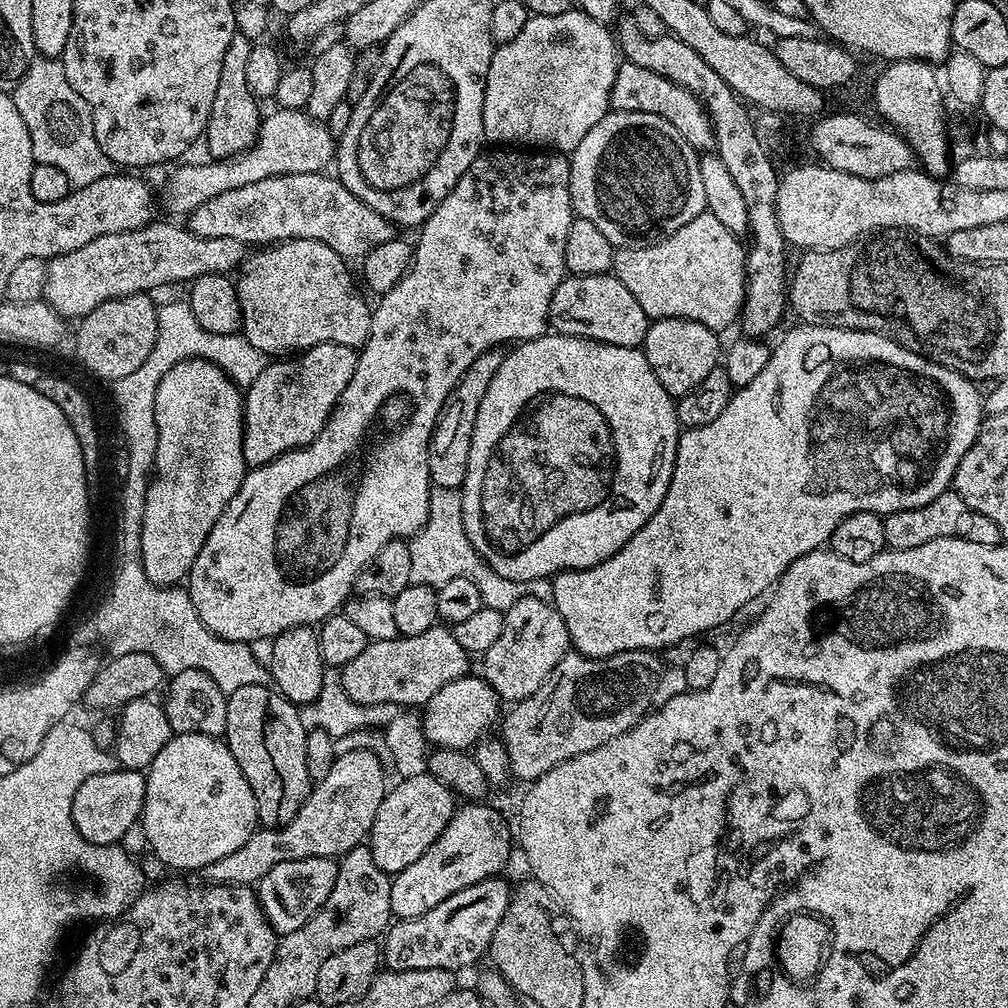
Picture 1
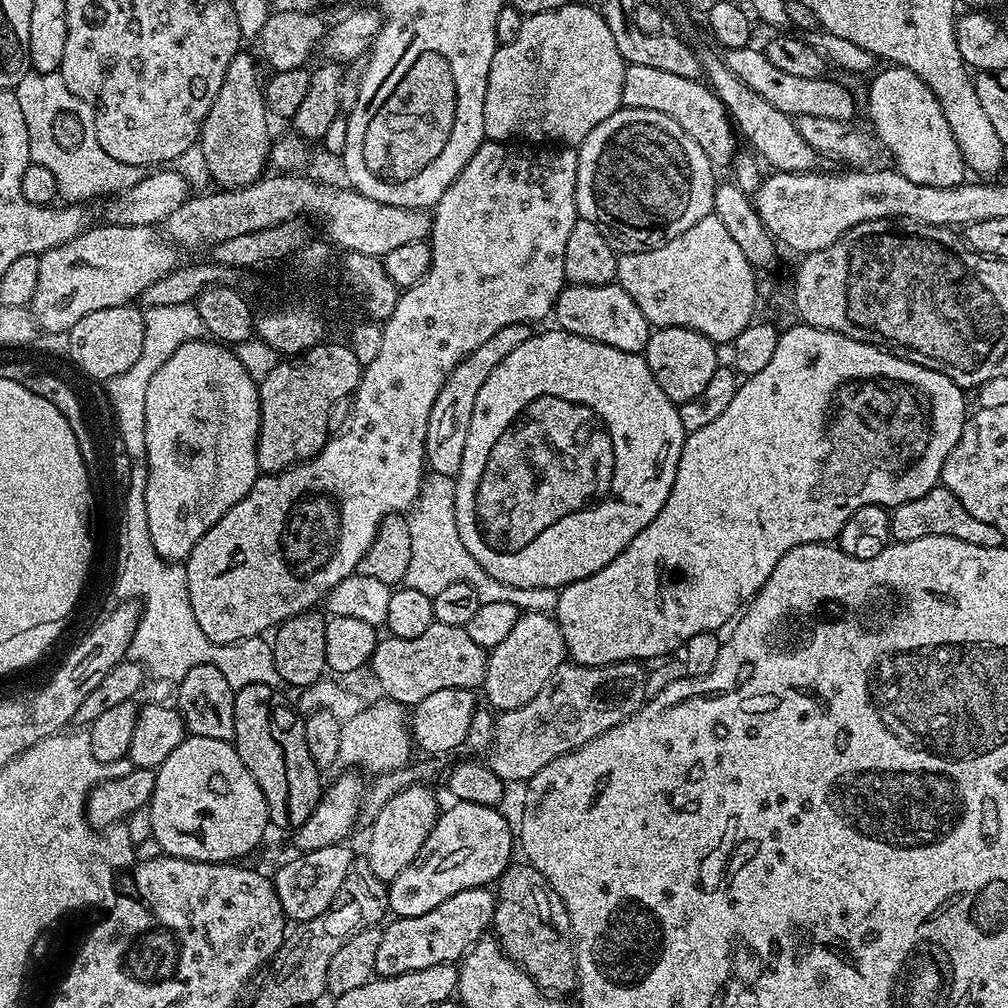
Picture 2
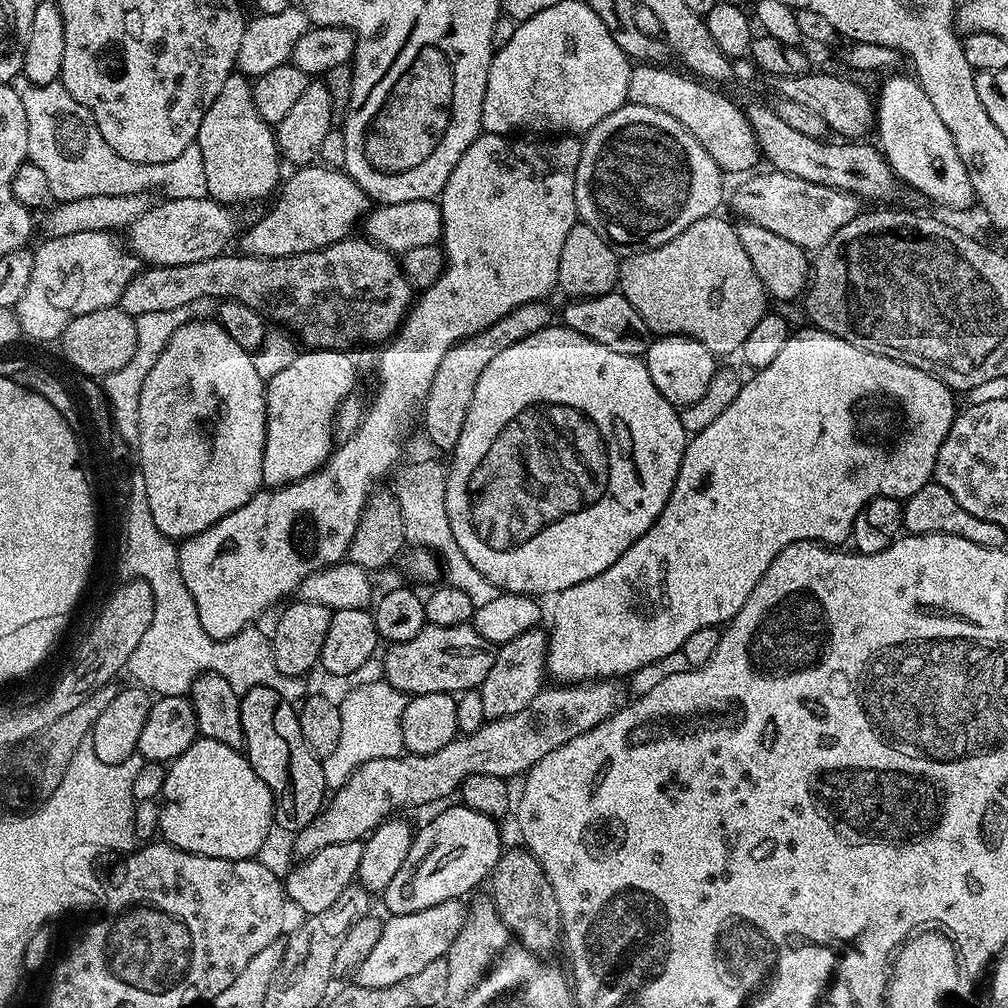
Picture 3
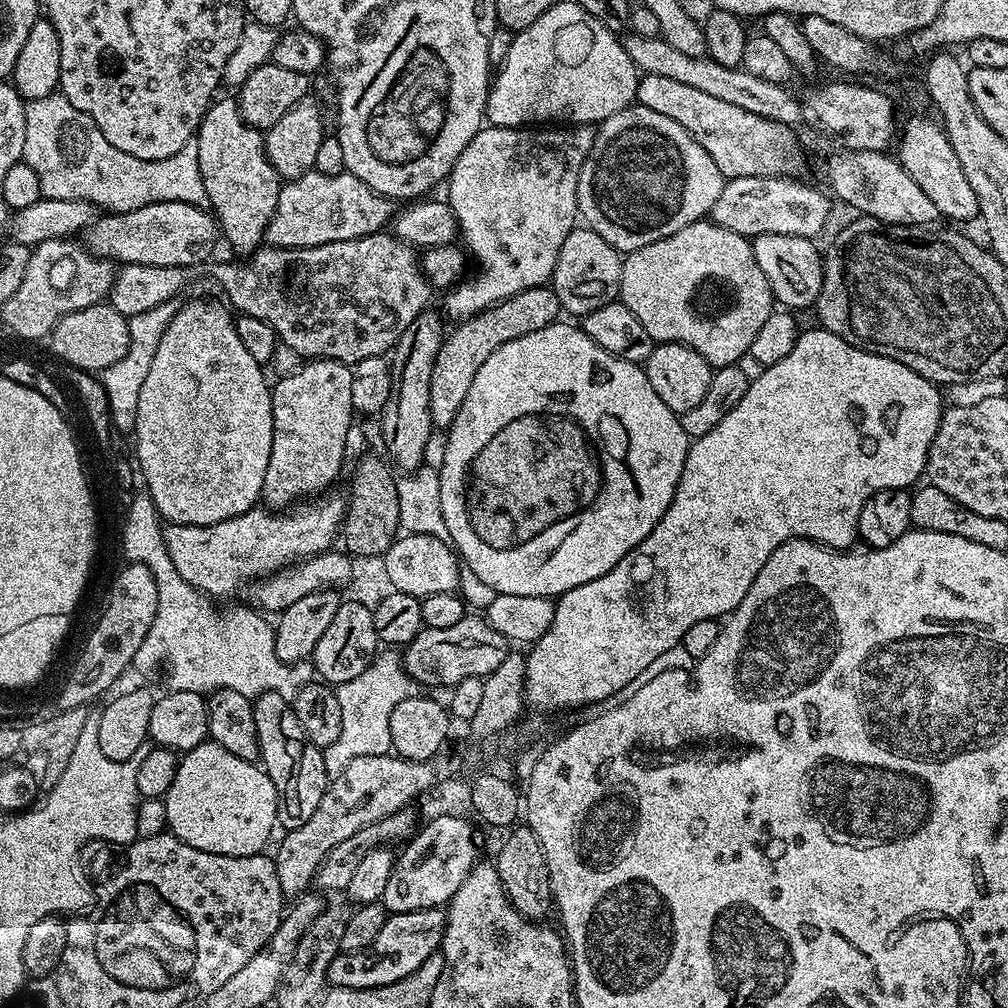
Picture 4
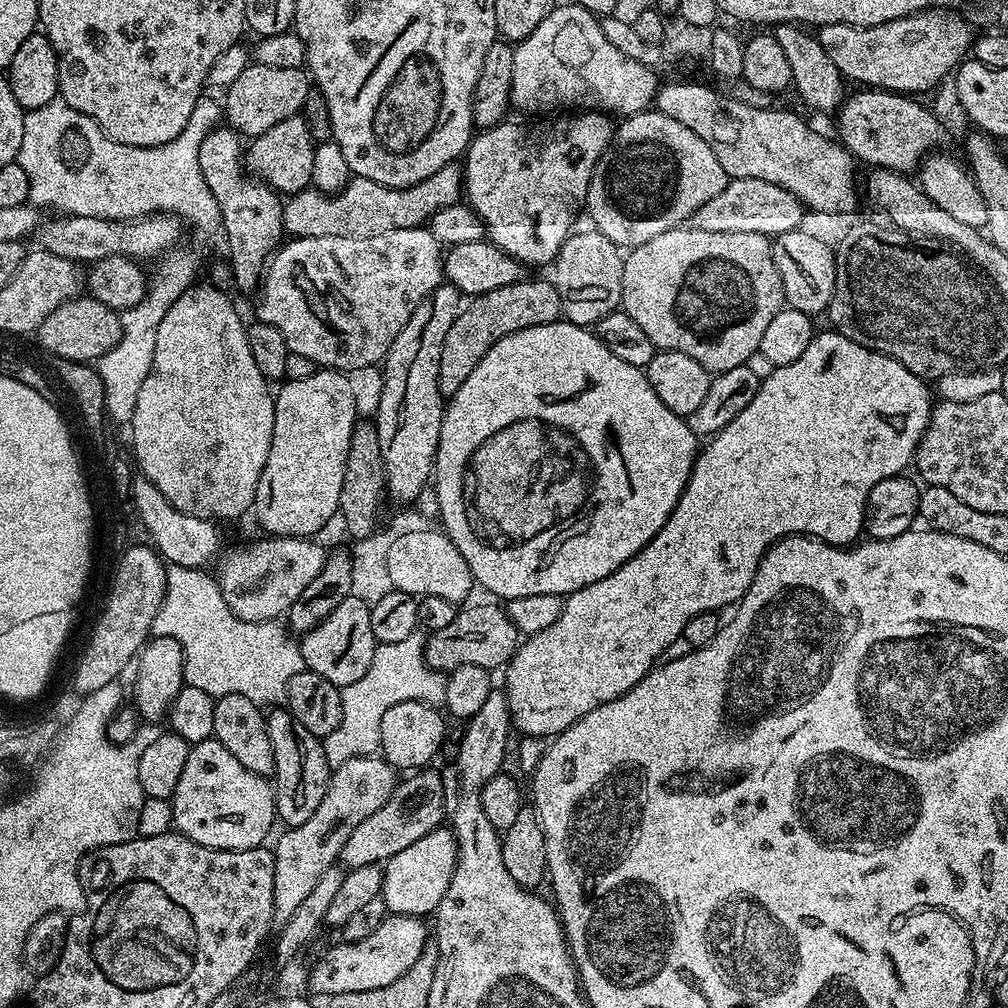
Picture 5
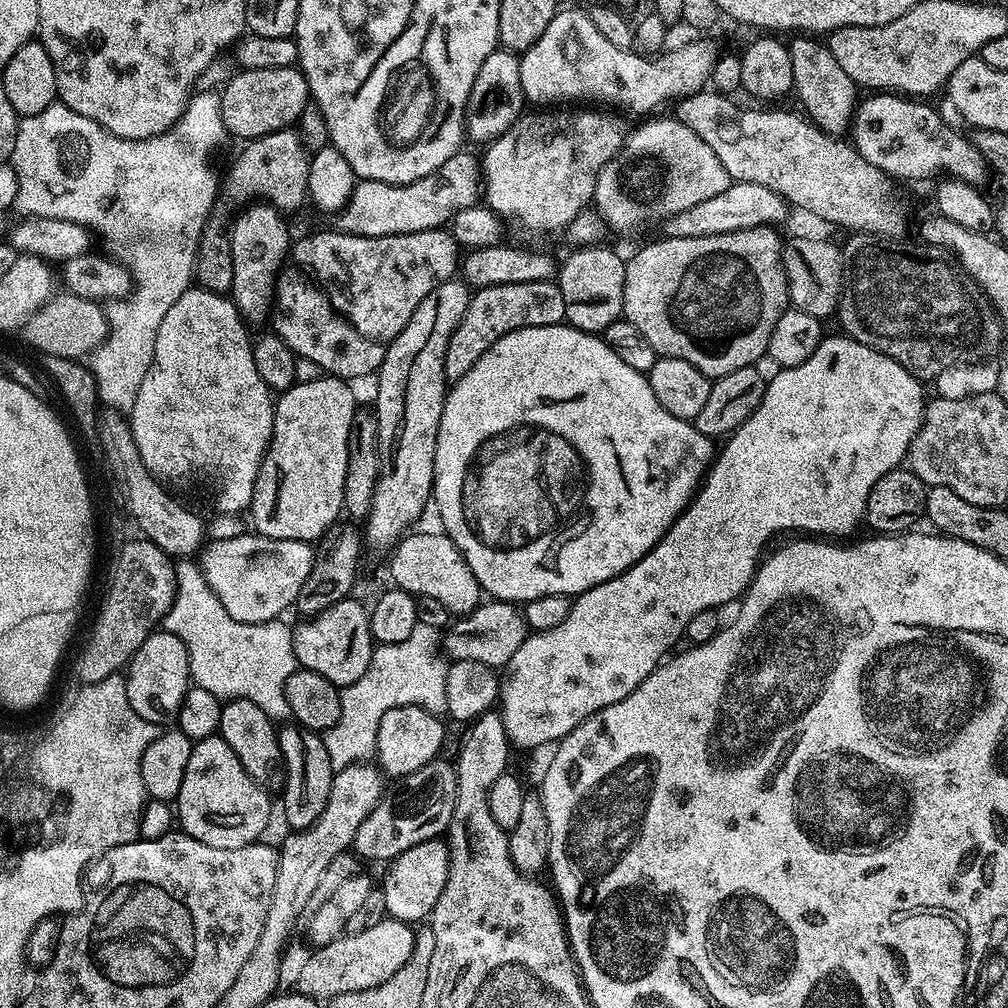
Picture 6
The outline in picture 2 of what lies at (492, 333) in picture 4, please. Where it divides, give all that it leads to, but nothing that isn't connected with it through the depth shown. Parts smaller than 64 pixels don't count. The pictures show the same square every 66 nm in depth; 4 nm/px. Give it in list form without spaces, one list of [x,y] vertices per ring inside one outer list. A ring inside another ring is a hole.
[[[526,324],[502,326],[498,334],[486,338],[478,350],[465,356],[458,366],[446,378],[442,390],[438,390],[438,398],[434,398],[434,410],[430,410],[430,422],[426,426],[426,442],[424,455],[429,469],[438,474],[455,477],[462,466],[462,450],[466,450],[466,434],[470,434],[470,414],[474,414],[474,401],[478,398],[478,390],[482,390],[482,382],[490,378],[490,370],[510,354],[510,350],[518,350],[522,342],[526,342],[534,334]]]

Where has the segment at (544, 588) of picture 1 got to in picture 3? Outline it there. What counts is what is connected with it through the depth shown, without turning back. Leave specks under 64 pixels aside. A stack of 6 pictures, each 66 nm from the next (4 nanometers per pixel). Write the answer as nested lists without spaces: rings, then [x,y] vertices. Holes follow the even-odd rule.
[[[420,460],[409,468],[401,467],[396,478],[394,491],[398,506],[402,506],[402,530],[404,539],[413,549],[427,550],[438,557],[442,565],[442,576],[445,581],[458,590],[462,590],[474,602],[476,609],[486,606],[494,598],[502,595],[498,586],[486,578],[482,573],[474,570],[474,565],[466,554],[462,554],[462,546],[454,538],[454,530],[450,530],[450,518],[446,514],[446,482],[448,469],[436,460]]]

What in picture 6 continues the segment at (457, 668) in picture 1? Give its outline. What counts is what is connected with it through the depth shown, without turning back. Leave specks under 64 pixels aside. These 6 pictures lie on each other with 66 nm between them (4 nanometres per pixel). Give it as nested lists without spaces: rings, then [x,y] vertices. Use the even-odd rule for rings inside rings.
[[[493,599],[491,602],[481,602],[467,616],[461,616],[453,623],[447,629],[444,648],[452,660],[482,662],[500,670],[508,665],[510,658],[514,658],[514,650],[522,646],[529,634],[530,629],[524,620],[524,613],[515,603]]]

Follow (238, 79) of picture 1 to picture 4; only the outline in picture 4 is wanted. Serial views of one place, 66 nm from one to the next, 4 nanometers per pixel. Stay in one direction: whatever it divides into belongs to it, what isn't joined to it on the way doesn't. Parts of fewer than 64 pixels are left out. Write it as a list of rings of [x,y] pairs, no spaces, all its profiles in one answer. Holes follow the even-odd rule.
[[[213,99],[208,113],[197,128],[194,142],[198,146],[198,170],[202,174],[202,186],[206,186],[207,207],[218,221],[219,231],[232,243],[237,257],[247,258],[265,243],[268,223],[278,206],[278,194],[282,178],[274,170],[264,152],[264,138],[261,129],[250,126],[242,118],[240,105],[235,99]]]

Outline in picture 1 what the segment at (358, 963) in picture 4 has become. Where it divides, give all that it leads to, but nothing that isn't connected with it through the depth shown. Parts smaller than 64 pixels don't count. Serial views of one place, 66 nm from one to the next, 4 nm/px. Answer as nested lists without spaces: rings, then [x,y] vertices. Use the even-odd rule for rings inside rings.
[[[493,878],[483,880],[474,886],[466,886],[466,890],[458,890],[458,894],[450,894],[446,902],[438,902],[434,910],[426,910],[418,918],[409,920],[397,919],[389,927],[382,940],[382,960],[391,971],[398,970],[426,970],[427,968],[451,968],[461,970],[468,968],[479,956],[483,957],[487,953],[490,942],[494,938],[494,930],[498,930],[498,922],[508,909],[508,903],[512,901],[513,889],[508,888],[504,878]]]

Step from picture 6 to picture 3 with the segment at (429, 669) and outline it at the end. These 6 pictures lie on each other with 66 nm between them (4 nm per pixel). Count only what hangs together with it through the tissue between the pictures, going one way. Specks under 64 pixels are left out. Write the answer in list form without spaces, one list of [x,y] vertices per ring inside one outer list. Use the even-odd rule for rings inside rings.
[[[377,678],[369,684],[360,684],[339,701],[341,733],[338,746],[323,757],[324,783],[329,789],[341,788],[356,770],[366,762],[378,758],[394,758],[405,751],[402,738],[402,714],[410,697],[408,693],[390,686],[387,680]]]

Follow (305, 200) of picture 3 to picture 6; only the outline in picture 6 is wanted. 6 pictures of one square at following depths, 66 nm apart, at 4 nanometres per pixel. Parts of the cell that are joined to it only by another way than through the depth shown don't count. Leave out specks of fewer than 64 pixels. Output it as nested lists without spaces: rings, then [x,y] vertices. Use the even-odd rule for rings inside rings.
[[[467,150],[456,152],[434,174],[426,174],[426,178],[418,178],[418,182],[409,184],[391,184],[377,180],[360,180],[348,204],[339,213],[339,231],[348,232],[352,236],[393,236],[394,234],[414,234],[422,230],[444,228],[462,210],[477,207],[482,196],[482,164]]]

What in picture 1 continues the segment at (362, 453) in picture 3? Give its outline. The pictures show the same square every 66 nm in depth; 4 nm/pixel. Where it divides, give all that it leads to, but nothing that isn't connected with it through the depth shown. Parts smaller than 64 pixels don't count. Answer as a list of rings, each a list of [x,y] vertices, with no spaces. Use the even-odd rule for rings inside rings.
[[[540,150],[492,151],[496,152],[481,151],[480,155],[474,158],[474,162],[470,162],[466,174],[458,178],[454,190],[450,190],[450,194],[442,198],[434,214],[430,214],[430,218],[419,225],[420,237],[414,240],[412,265],[408,267],[408,273],[401,278],[398,286],[383,293],[379,297],[380,305],[376,304],[372,308],[369,340],[359,349],[354,378],[350,378],[346,390],[342,390],[340,401],[333,408],[328,421],[324,423],[324,429],[318,434],[318,438],[305,448],[283,452],[269,464],[258,464],[251,470],[245,471],[244,481],[238,494],[230,498],[218,522],[214,522],[214,530],[210,530],[202,550],[198,550],[198,558],[194,558],[194,566],[186,577],[186,589],[197,610],[198,618],[213,634],[221,636],[223,640],[251,642],[256,639],[273,639],[291,628],[316,626],[329,616],[337,615],[353,595],[361,572],[375,561],[382,546],[386,546],[386,542],[391,540],[404,540],[415,536],[426,522],[430,494],[434,487],[428,473],[428,447],[436,419],[450,390],[454,390],[462,374],[470,370],[474,361],[489,352],[491,348],[537,340],[549,331],[550,298],[554,298],[554,290],[558,290],[566,275],[564,267],[566,234],[574,219],[570,198],[569,157],[555,150],[545,151],[548,152],[545,156]]]

